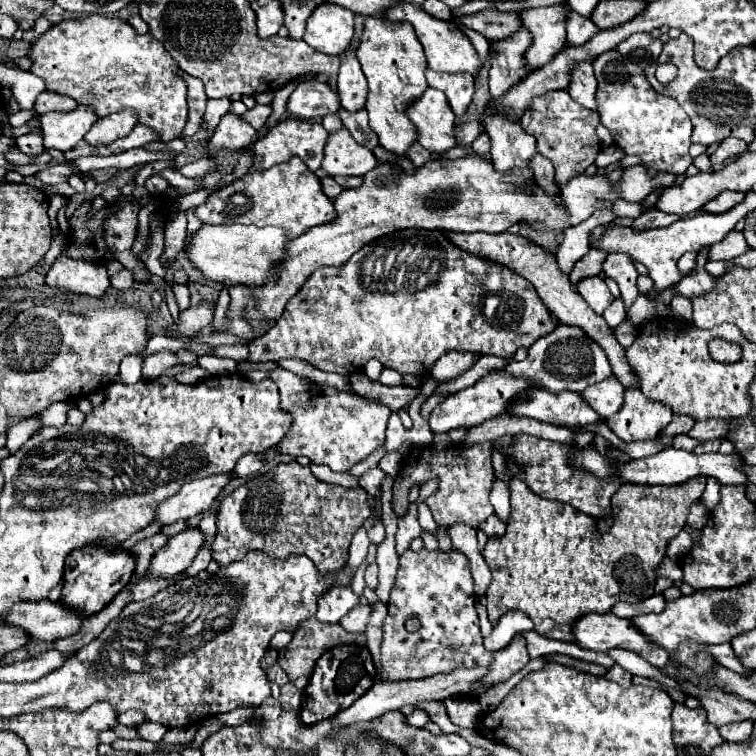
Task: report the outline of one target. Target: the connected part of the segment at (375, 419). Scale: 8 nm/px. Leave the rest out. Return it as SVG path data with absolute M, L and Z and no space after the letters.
M283 368L247 374L250 380L277 382L281 394L281 410L285 410L293 422L285 438L277 444L279 454L287 456L307 456L313 464L325 464L333 472L347 472L353 464L365 460L375 448L385 444L385 428L389 420L389 408L379 402L367 402L353 392L341 392L329 386L307 386L303 378Z

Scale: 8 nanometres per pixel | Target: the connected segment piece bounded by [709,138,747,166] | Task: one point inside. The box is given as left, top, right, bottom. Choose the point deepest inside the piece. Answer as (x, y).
(730, 146)

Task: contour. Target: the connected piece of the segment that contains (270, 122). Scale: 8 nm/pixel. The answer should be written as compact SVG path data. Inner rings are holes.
M291 81L285 86L283 86L283 88L275 91L274 99L271 104L273 112L266 122L269 128L275 126L275 124L279 122L280 117L286 110L286 104L289 99L289 96L295 90L295 88L297 88L297 86L297 82Z

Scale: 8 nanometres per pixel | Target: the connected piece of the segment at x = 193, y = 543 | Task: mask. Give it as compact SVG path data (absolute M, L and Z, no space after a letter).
M187 528L167 540L167 544L153 556L147 578L175 578L189 568L197 556L205 536L199 528Z

